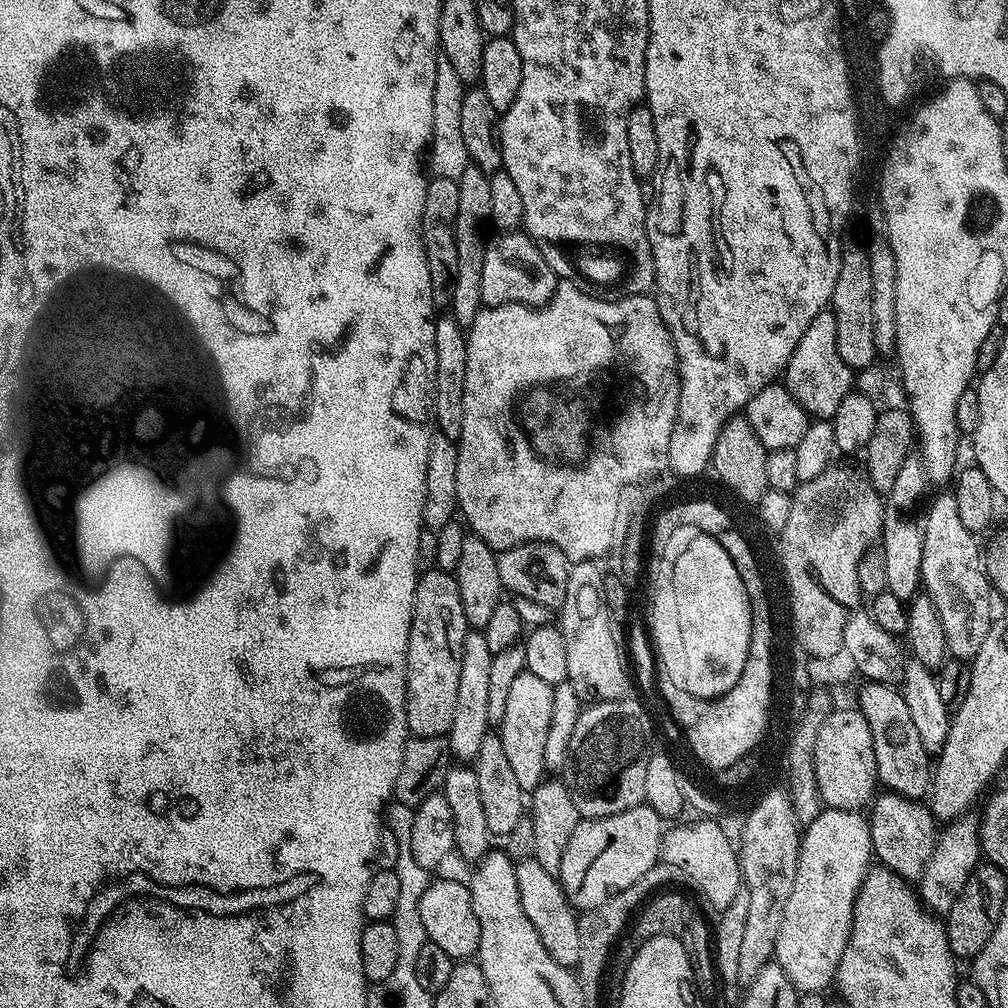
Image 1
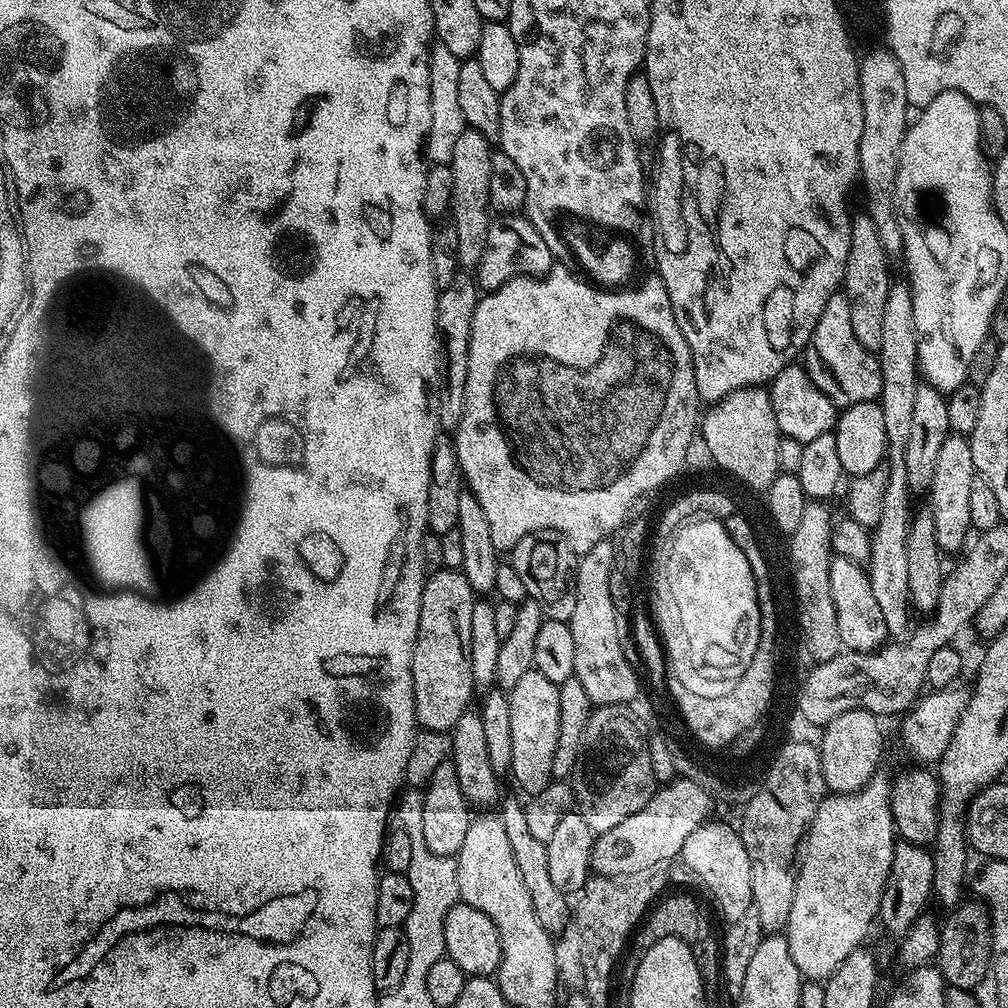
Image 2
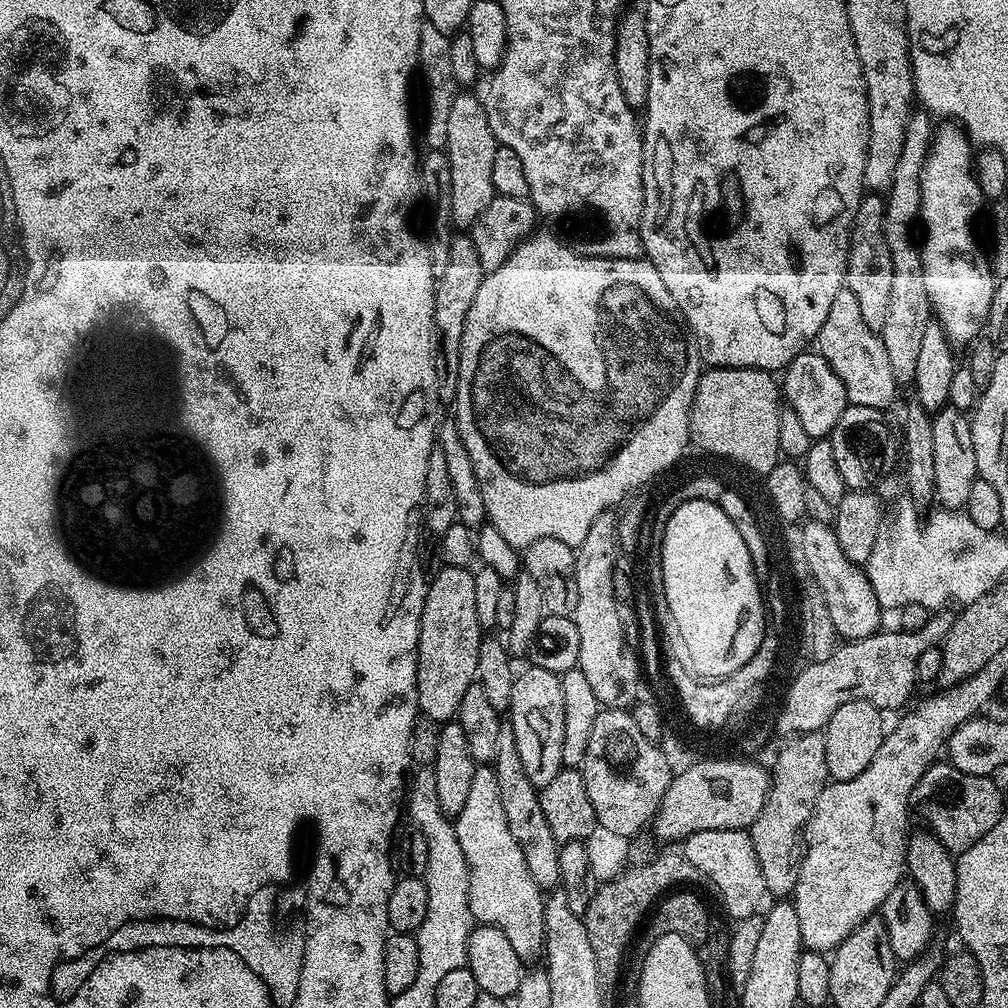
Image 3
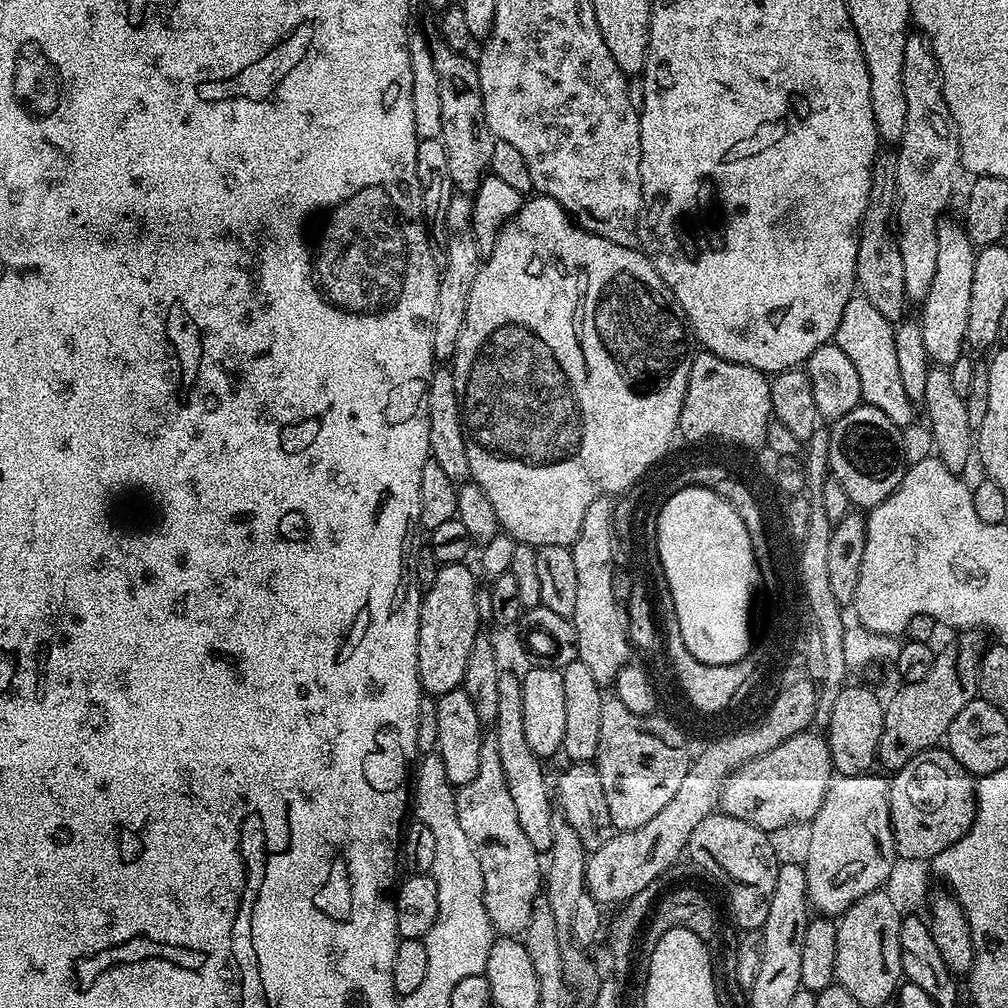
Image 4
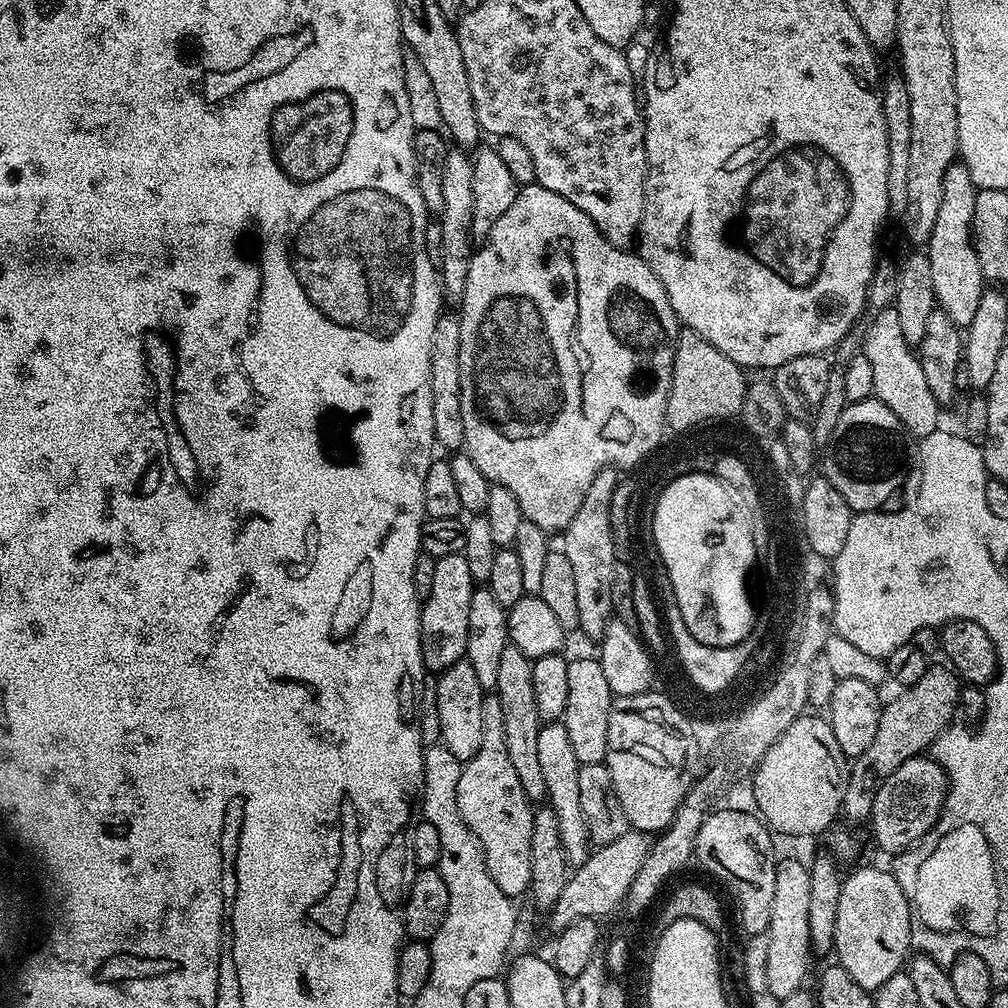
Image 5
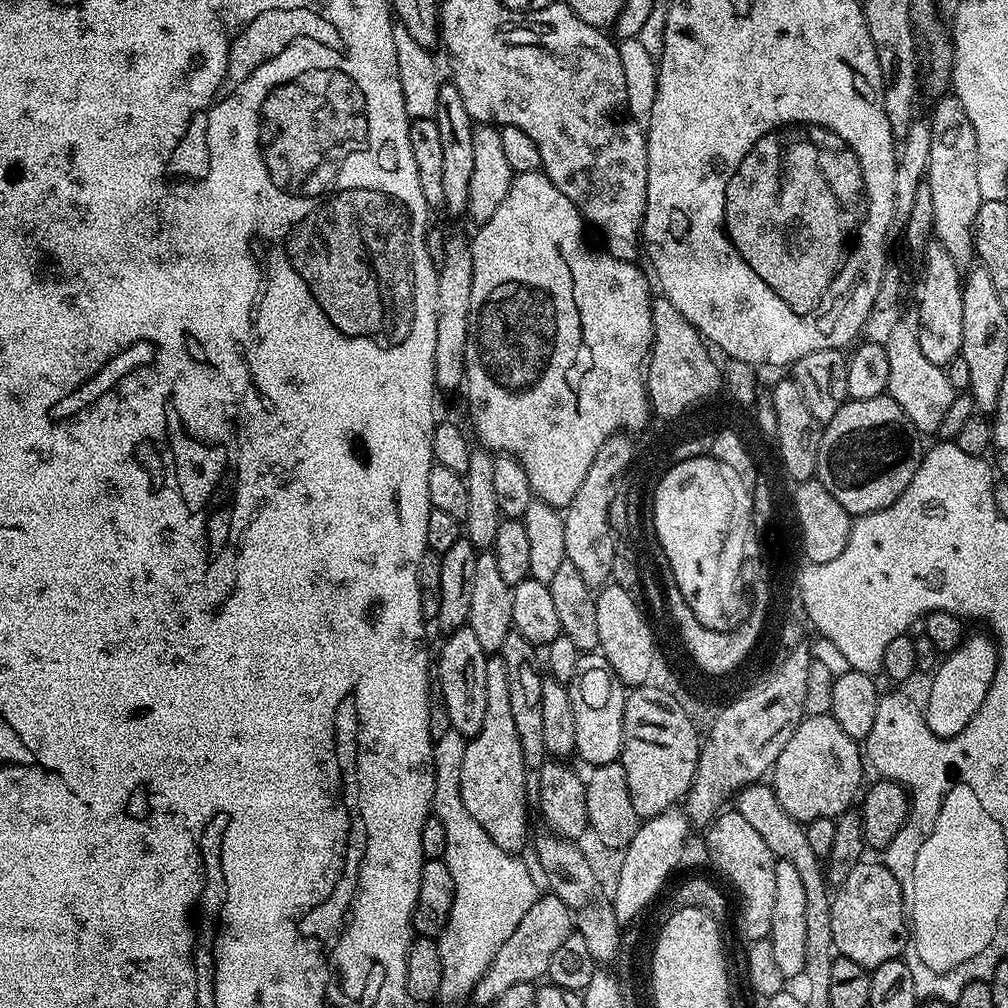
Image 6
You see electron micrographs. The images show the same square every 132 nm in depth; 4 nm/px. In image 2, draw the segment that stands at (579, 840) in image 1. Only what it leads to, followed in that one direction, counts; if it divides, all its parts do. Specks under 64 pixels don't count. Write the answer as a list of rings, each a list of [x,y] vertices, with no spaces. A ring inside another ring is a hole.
[[[676,778],[657,787],[656,791],[652,793],[650,802],[646,802],[646,806],[642,806],[642,810],[638,810],[638,814],[630,814],[630,818],[618,822],[618,826],[614,826],[614,830],[606,830],[597,835],[596,845],[592,847],[593,873],[601,876],[630,875],[649,869],[658,862],[675,861],[680,855],[682,846],[686,846],[686,838],[690,838],[690,834],[694,834],[694,830],[698,830],[698,826],[708,823],[713,815],[712,805],[714,805],[713,796],[694,781]]]

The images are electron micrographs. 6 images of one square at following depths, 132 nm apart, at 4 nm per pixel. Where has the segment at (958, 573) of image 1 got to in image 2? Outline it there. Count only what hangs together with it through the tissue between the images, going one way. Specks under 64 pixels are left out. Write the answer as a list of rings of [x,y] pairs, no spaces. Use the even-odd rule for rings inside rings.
[[[949,434],[946,442],[942,442],[938,462],[934,465],[934,478],[930,489],[930,497],[932,496],[930,509],[934,518],[937,542],[945,553],[949,554],[949,552],[956,551],[956,553],[959,553],[969,539],[968,532],[970,533],[972,528],[970,522],[970,490],[977,478],[978,473],[974,466],[971,439],[967,435]]]

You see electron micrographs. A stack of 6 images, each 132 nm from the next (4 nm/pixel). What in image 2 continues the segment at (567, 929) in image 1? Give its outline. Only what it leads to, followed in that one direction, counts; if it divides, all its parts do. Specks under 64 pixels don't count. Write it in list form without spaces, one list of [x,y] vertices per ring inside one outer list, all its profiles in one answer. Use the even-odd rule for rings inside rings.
[[[505,795],[498,804],[498,815],[502,826],[506,830],[506,839],[510,842],[510,850],[514,850],[514,863],[517,864],[519,872],[522,874],[522,882],[526,885],[526,891],[530,894],[530,902],[534,902],[534,915],[538,918],[538,922],[542,922],[542,926],[547,932],[559,934],[564,927],[569,927],[570,921],[574,916],[574,908],[570,903],[569,897],[562,890],[558,890],[558,886],[554,886],[554,882],[550,878],[550,865],[546,859],[546,844],[538,842],[538,838],[534,838],[534,834],[530,834],[530,829],[526,826],[526,810],[521,801],[516,801],[514,797]]]

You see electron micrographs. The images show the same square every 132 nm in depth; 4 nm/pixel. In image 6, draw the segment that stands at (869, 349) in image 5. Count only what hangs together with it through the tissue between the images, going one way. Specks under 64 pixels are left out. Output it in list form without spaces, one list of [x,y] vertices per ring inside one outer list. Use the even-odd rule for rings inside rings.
[[[900,324],[884,344],[886,358],[890,361],[890,380],[887,395],[892,397],[898,406],[910,418],[910,422],[921,434],[939,433],[942,418],[946,418],[946,410],[950,410],[950,402],[957,396],[955,388],[950,386],[947,371],[941,365],[929,362],[926,354],[922,354],[922,346],[916,337],[916,328],[913,325]]]

